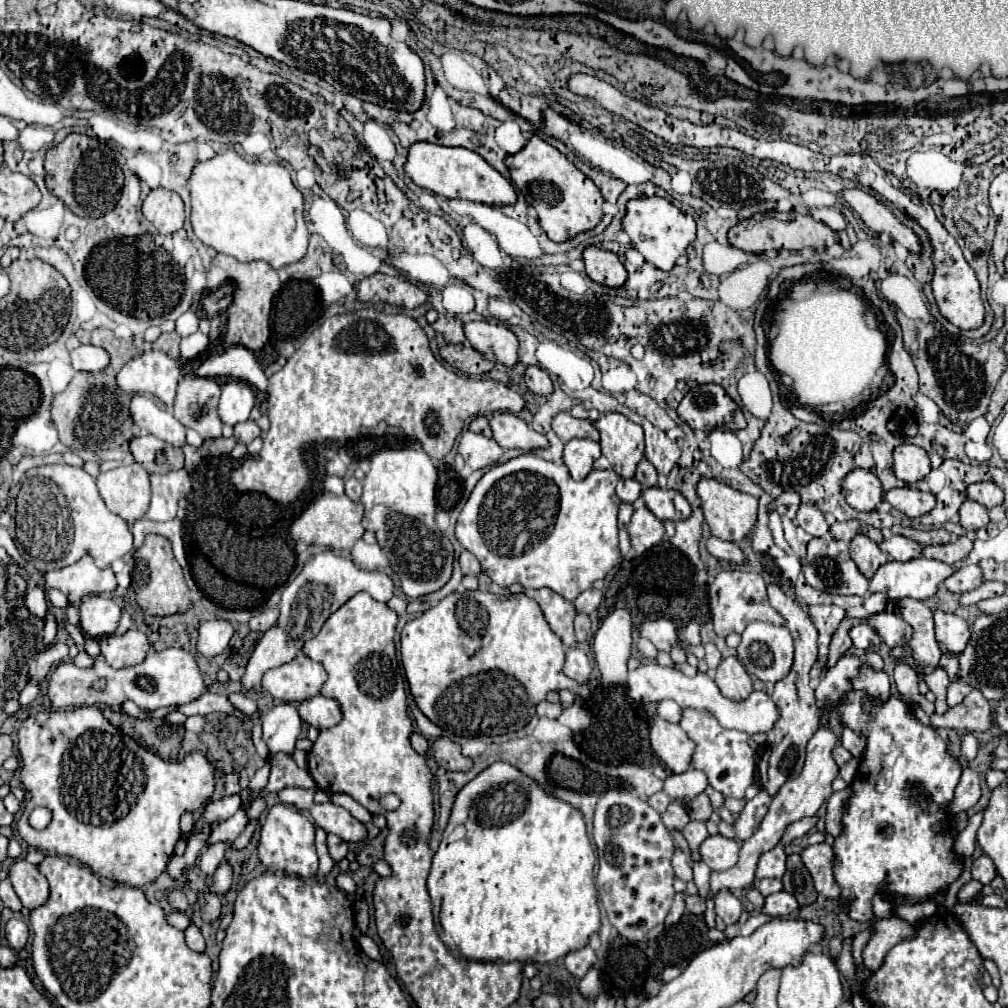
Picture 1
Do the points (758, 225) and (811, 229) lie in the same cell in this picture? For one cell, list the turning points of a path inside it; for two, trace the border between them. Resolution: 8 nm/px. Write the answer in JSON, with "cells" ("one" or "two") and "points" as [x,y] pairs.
{"cells":"one","points":[[784,231]]}

